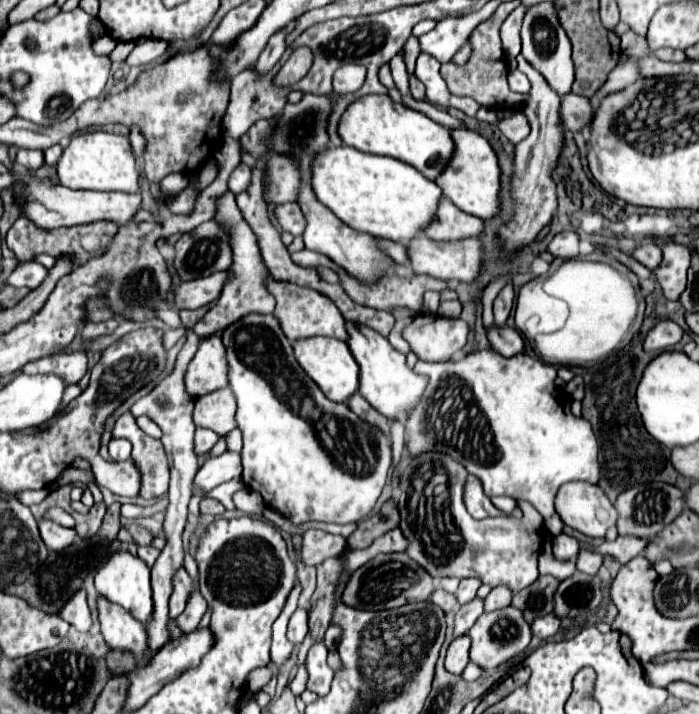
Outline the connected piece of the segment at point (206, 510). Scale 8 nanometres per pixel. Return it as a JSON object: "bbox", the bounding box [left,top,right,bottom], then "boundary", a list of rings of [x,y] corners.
{"bbox":[199,498,225,514],"boundary":[[[207,498],[207,500],[201,500],[199,512],[201,512],[201,514],[223,514],[225,508],[223,508],[221,502],[217,502],[217,500],[213,500],[213,498]]]}

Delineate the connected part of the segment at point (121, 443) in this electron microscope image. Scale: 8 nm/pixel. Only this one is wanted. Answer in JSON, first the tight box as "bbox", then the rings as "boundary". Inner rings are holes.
{"bbox":[109,438,131,462],"boundary":[[[113,438],[109,442],[109,454],[115,462],[119,460],[127,460],[131,456],[131,442],[123,440],[123,438]]]}

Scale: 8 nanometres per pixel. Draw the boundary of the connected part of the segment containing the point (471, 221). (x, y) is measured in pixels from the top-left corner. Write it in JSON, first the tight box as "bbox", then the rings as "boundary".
{"bbox":[425,198,483,240],"boundary":[[[449,198],[439,200],[435,218],[425,226],[425,236],[431,240],[463,240],[477,236],[483,230],[483,220],[461,212]]]}

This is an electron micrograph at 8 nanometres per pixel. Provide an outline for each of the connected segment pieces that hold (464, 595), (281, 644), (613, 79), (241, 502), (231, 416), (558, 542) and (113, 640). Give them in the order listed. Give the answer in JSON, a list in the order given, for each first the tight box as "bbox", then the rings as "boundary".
[{"bbox":[455,578,481,604],"boundary":[[[463,578],[461,584],[459,584],[459,588],[457,588],[457,592],[455,592],[457,602],[459,602],[459,604],[465,604],[465,602],[473,600],[479,586],[481,586],[479,578]]]},{"bbox":[271,580,301,666],"boundary":[[[297,580],[297,582],[295,582],[295,588],[291,590],[291,594],[289,594],[289,598],[287,598],[287,604],[285,604],[283,612],[279,614],[279,618],[277,618],[275,624],[273,624],[271,660],[273,660],[277,666],[281,666],[281,664],[285,662],[285,658],[291,654],[291,650],[293,650],[293,644],[287,640],[285,632],[287,632],[287,622],[289,622],[291,614],[293,614],[295,608],[297,608],[297,598],[299,598],[299,594],[301,594],[301,584],[299,584],[299,580]]]},{"bbox":[591,58,639,110],"boundary":[[[631,58],[631,64],[629,64],[629,62],[627,62],[627,64],[619,64],[619,66],[609,74],[605,86],[595,92],[595,96],[591,98],[591,106],[597,110],[597,108],[599,108],[599,102],[601,102],[605,96],[609,96],[609,94],[613,94],[613,92],[619,92],[619,90],[623,90],[623,88],[627,88],[627,86],[631,86],[631,84],[639,78],[635,66],[637,66],[637,58]]]},{"bbox":[233,490,265,516],"boundary":[[[239,490],[233,494],[233,502],[237,506],[237,510],[245,512],[245,514],[257,514],[261,516],[263,514],[263,508],[265,508],[265,502],[259,494],[251,492],[251,490]]]},{"bbox":[193,388,237,436],"boundary":[[[223,388],[195,400],[193,420],[197,426],[211,428],[219,436],[225,436],[227,432],[237,428],[235,410],[237,404],[233,392],[229,388]]]},{"bbox":[553,534,579,560],"boundary":[[[557,534],[553,538],[553,554],[559,560],[575,560],[577,554],[579,554],[577,538],[573,538],[569,534]]]},{"bbox":[97,598,149,664],"boundary":[[[97,598],[97,612],[101,634],[111,648],[131,650],[137,658],[137,664],[149,656],[145,626],[135,620],[123,606],[109,602],[107,598]]]}]

